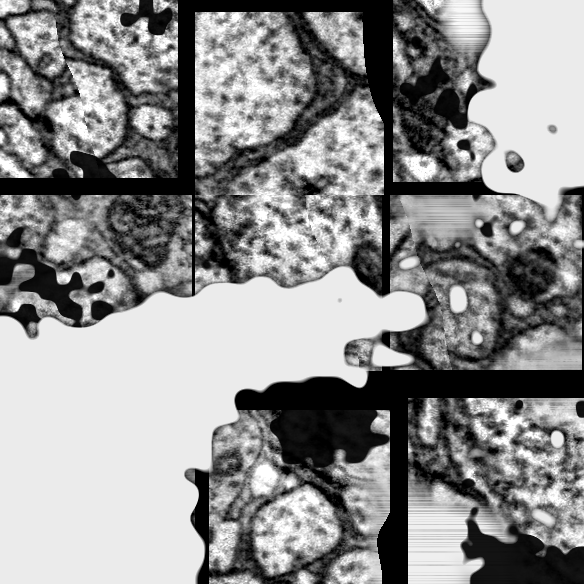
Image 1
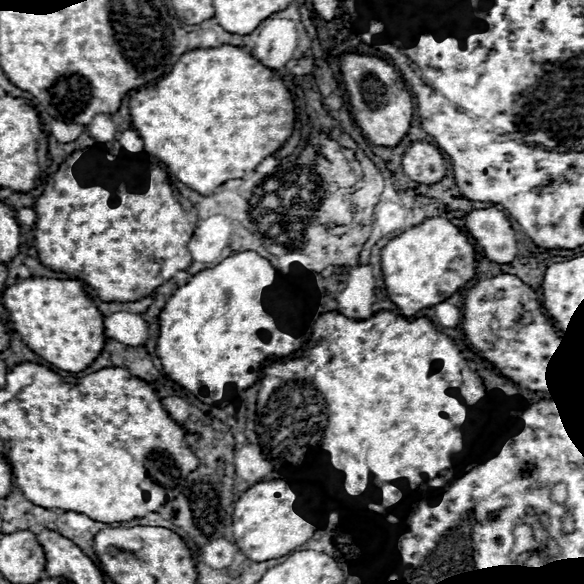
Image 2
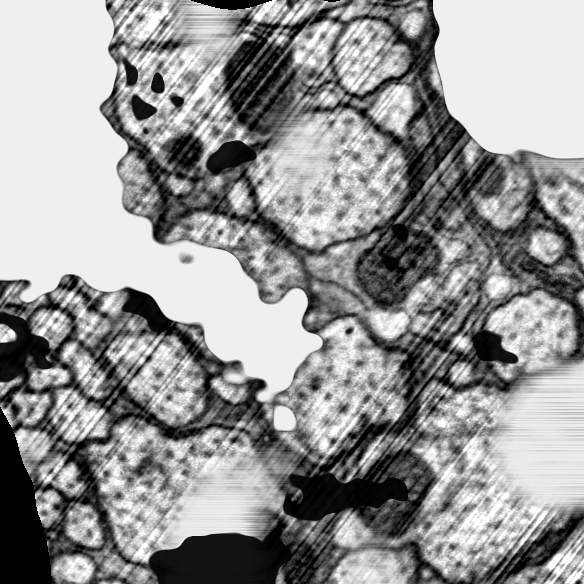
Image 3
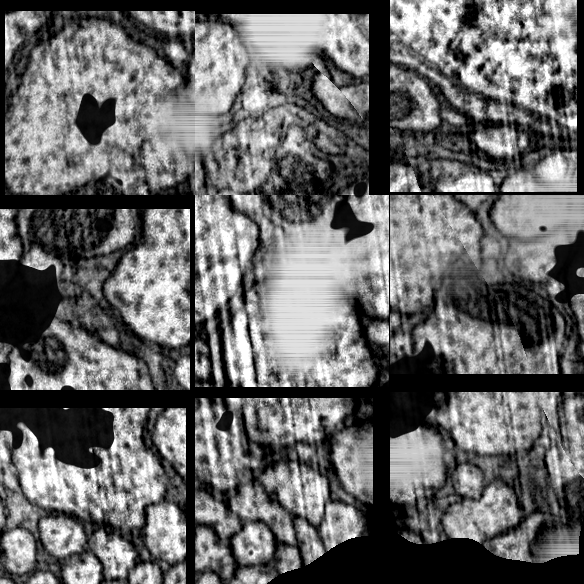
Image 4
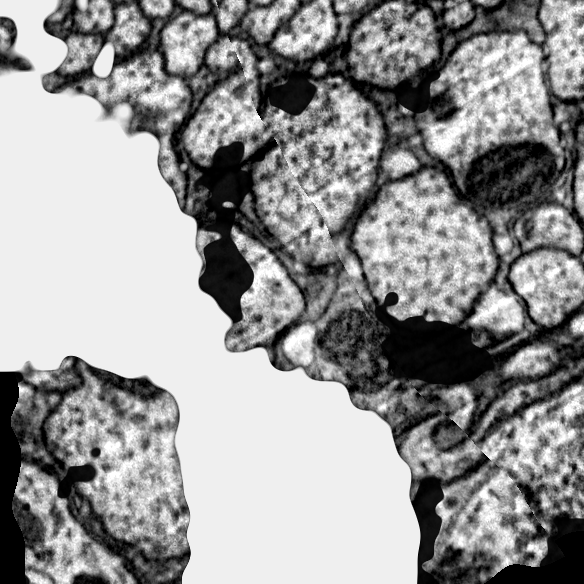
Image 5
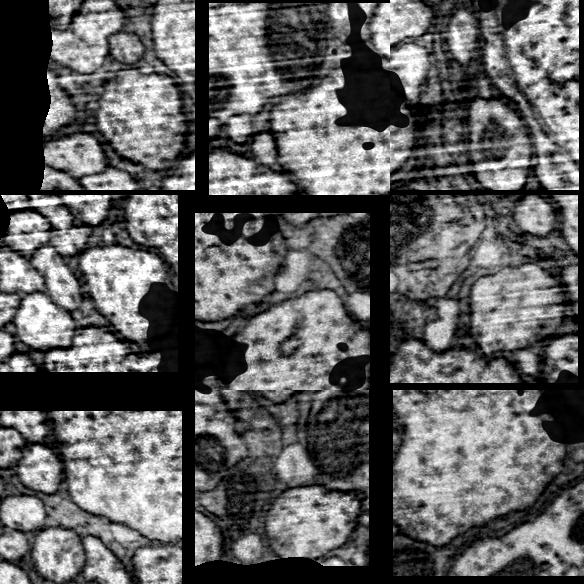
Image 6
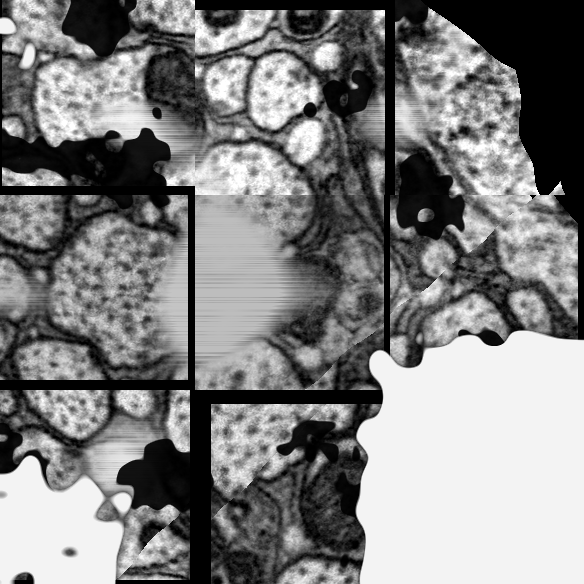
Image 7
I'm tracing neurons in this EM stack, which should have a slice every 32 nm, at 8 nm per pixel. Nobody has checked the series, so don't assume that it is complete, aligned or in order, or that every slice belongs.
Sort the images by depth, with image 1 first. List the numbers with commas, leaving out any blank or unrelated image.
1, 7, 2, 6, 4, 3, 5

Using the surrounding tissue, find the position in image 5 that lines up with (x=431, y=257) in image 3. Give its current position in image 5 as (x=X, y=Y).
(x=368, y=383)

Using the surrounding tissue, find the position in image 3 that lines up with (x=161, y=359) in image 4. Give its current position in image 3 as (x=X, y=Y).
(x=248, y=417)

